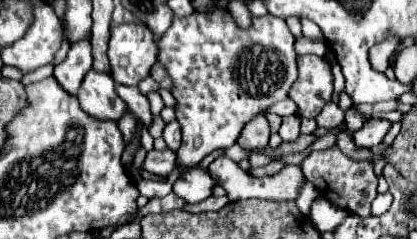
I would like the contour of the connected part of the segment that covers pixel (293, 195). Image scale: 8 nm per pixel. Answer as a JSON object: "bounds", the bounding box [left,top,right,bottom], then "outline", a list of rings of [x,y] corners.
{"bounds":[208,156,306,201],"outline":[[[222,156],[210,163],[208,167],[210,175],[214,181],[226,189],[230,201],[238,199],[264,199],[264,201],[296,201],[300,195],[302,185],[306,183],[306,177],[298,165],[286,165],[280,173],[276,175],[264,175],[264,177],[254,177],[248,171],[242,171],[239,165],[226,156]]]}

